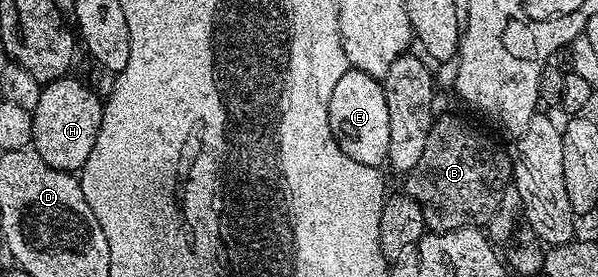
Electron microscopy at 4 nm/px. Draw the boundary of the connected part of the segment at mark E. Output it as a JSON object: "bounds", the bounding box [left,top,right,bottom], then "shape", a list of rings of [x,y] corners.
{"bounds":[329,69,391,168],"shape":[[[352,69],[345,73],[331,93],[329,124],[339,149],[347,153],[351,161],[359,161],[359,165],[380,168],[386,162],[391,139],[391,124],[387,118],[387,97],[382,80],[376,75]]]}

